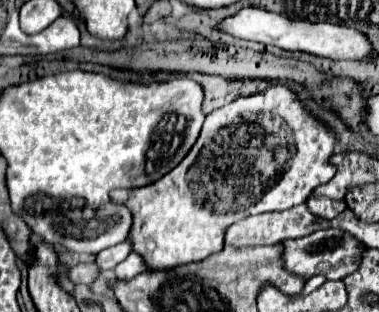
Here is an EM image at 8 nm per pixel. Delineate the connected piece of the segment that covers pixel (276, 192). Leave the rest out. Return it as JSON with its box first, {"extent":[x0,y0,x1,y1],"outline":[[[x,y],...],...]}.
{"extent":[230,84,336,216],"outline":[[[276,84],[260,94],[238,98],[230,104],[230,110],[234,110],[234,114],[260,114],[260,112],[278,114],[290,126],[294,136],[294,158],[290,160],[290,166],[278,176],[278,182],[270,186],[270,190],[266,190],[266,194],[262,194],[262,198],[258,198],[258,202],[250,206],[250,210],[246,210],[246,214],[252,216],[252,214],[288,210],[296,204],[302,204],[310,196],[312,188],[328,182],[334,176],[336,168],[328,164],[328,158],[334,152],[334,134],[330,134],[322,124],[318,124],[312,116],[308,116],[302,102],[288,88]]]}

